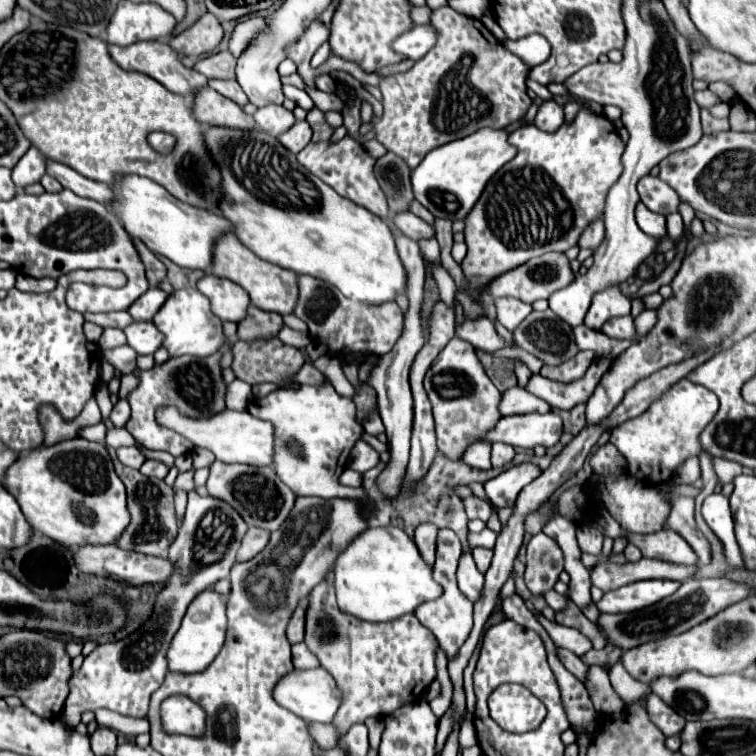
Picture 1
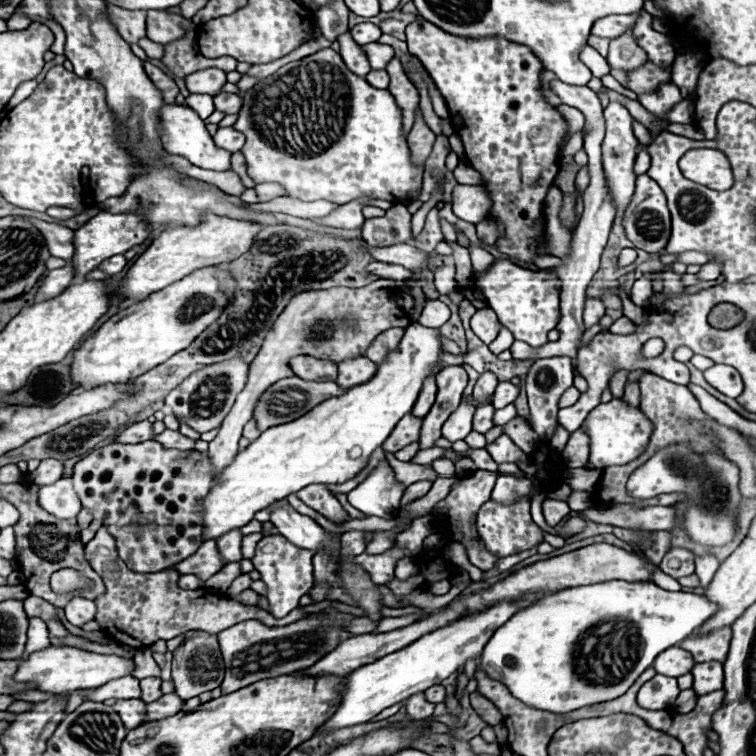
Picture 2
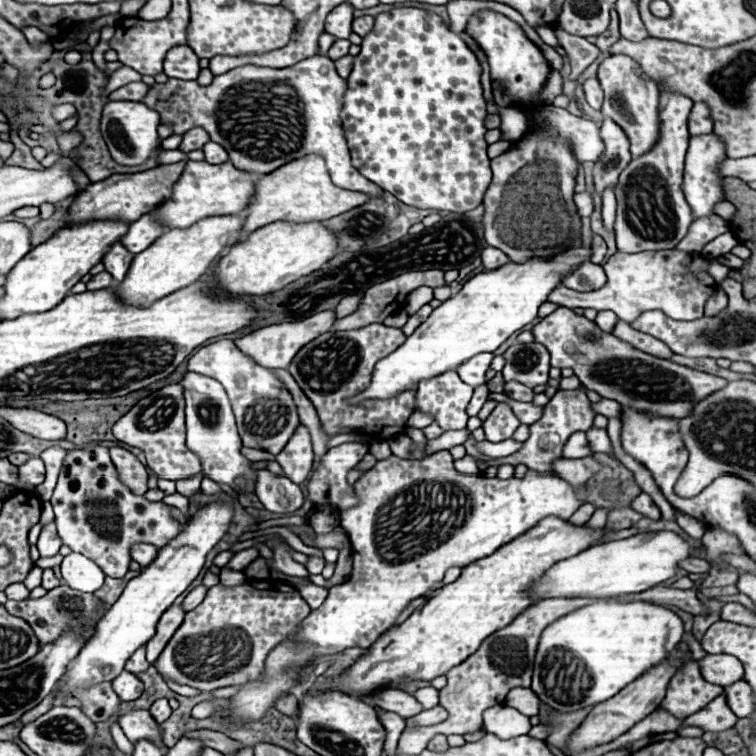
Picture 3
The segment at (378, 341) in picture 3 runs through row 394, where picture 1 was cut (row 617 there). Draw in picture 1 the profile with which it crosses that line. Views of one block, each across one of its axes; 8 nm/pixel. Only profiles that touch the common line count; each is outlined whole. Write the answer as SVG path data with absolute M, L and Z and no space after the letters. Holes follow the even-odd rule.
M332 572L310 594L304 642L334 676L336 686L342 692L342 704L332 720L340 736L356 722L390 716L404 704L420 702L426 688L436 678L434 652L438 644L432 632L428 632L414 614L404 614L392 622L366 622L342 614L336 604Z

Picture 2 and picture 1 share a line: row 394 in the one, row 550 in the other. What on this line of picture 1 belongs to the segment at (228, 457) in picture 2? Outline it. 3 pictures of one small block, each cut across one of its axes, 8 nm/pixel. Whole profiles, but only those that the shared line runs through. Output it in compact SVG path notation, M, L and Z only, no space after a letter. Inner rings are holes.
M248 528L248 532L242 538L242 544L240 544L236 560L238 562L246 562L252 556L256 556L268 544L268 538L270 538L270 532L266 532L266 530L262 530L262 528Z

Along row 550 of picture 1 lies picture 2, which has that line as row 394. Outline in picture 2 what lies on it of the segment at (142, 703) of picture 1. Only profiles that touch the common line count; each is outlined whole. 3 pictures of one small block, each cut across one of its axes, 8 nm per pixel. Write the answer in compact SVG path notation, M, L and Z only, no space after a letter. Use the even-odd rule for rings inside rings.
M234 358L230 362L220 362L214 366L206 366L202 370L196 370L190 374L176 390L172 390L166 396L166 404L170 406L172 414L182 422L186 422L196 432L208 432L212 428L218 428L224 420L224 416L230 412L238 392L244 388L248 378L248 364L240 358Z

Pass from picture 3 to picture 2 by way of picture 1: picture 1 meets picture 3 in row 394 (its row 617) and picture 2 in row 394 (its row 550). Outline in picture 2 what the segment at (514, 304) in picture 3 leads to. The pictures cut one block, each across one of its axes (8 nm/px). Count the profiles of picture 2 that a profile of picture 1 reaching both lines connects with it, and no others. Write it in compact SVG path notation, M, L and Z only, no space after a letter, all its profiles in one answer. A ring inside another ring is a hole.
M416 322L410 324L406 328L406 334L400 340L400 346L392 354L388 354L388 358L384 358L384 362L378 366L372 380L368 380L360 386L348 388L342 396L324 400L320 406L312 408L312 412L304 414L296 422L268 428L246 450L238 452L234 462L222 472L216 486L204 498L204 534L202 534L202 538L204 540L218 538L230 530L238 530L238 528L246 526L258 510L268 508L272 502L282 500L288 494L302 490L304 486L344 484L348 478L354 478L366 466L372 450L382 446L382 442L390 436L390 432L394 430L398 420L412 410L412 406L422 390L424 380L436 374L434 368L440 362L440 356L444 352L438 336L440 336L438 328L426 328Z

